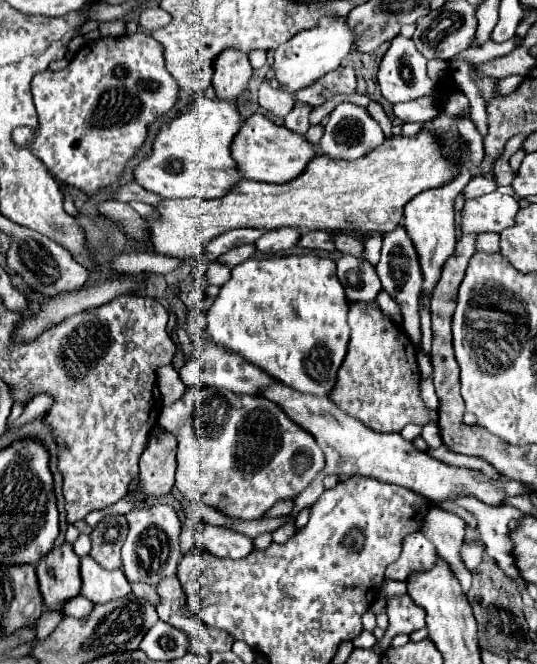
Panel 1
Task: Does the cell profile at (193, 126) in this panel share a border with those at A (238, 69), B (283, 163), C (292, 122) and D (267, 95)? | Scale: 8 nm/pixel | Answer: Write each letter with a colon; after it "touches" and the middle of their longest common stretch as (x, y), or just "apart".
A: touches (227, 100)
B: touches (231, 152)
C: apart
D: apart

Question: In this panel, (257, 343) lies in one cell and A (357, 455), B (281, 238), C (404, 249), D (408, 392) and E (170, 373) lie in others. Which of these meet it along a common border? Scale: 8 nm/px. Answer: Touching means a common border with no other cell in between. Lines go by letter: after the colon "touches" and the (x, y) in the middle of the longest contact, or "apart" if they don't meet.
A: touches (300, 391)
B: touches (270, 254)
C: apart
D: touches (347, 350)
E: apart

